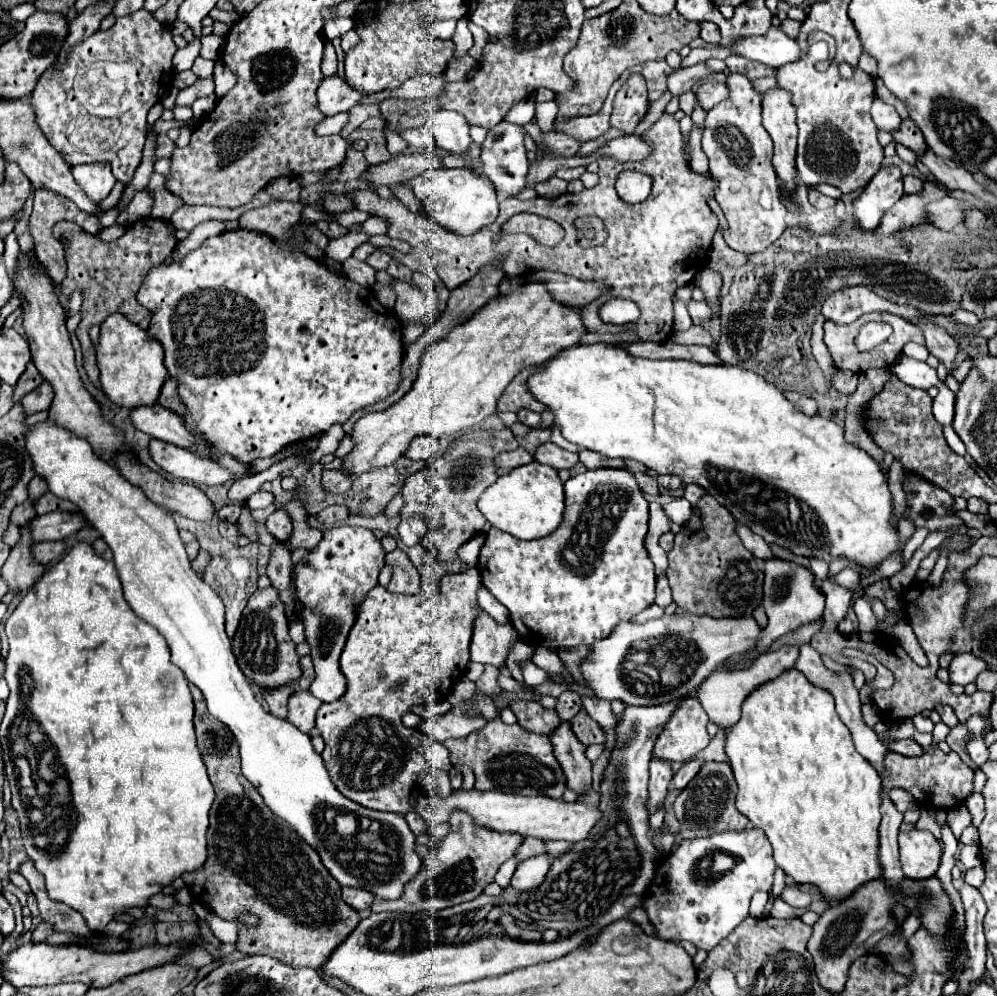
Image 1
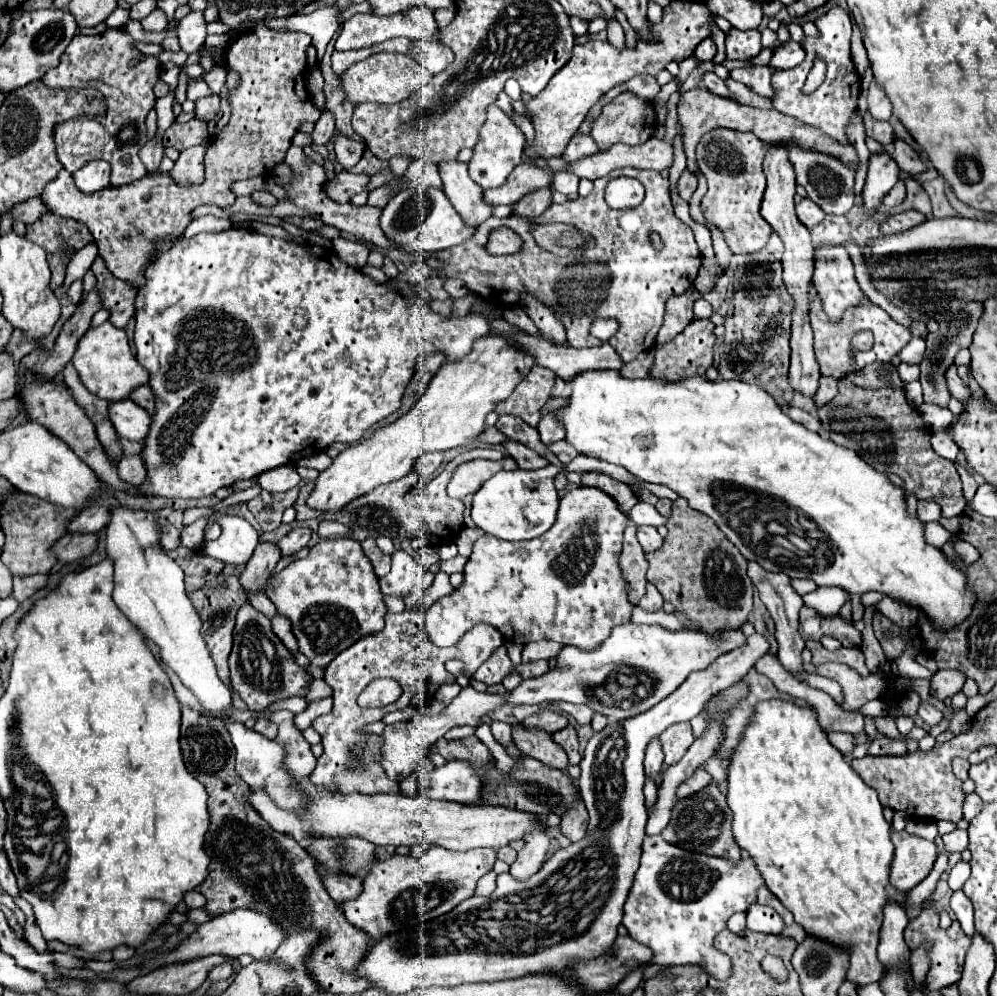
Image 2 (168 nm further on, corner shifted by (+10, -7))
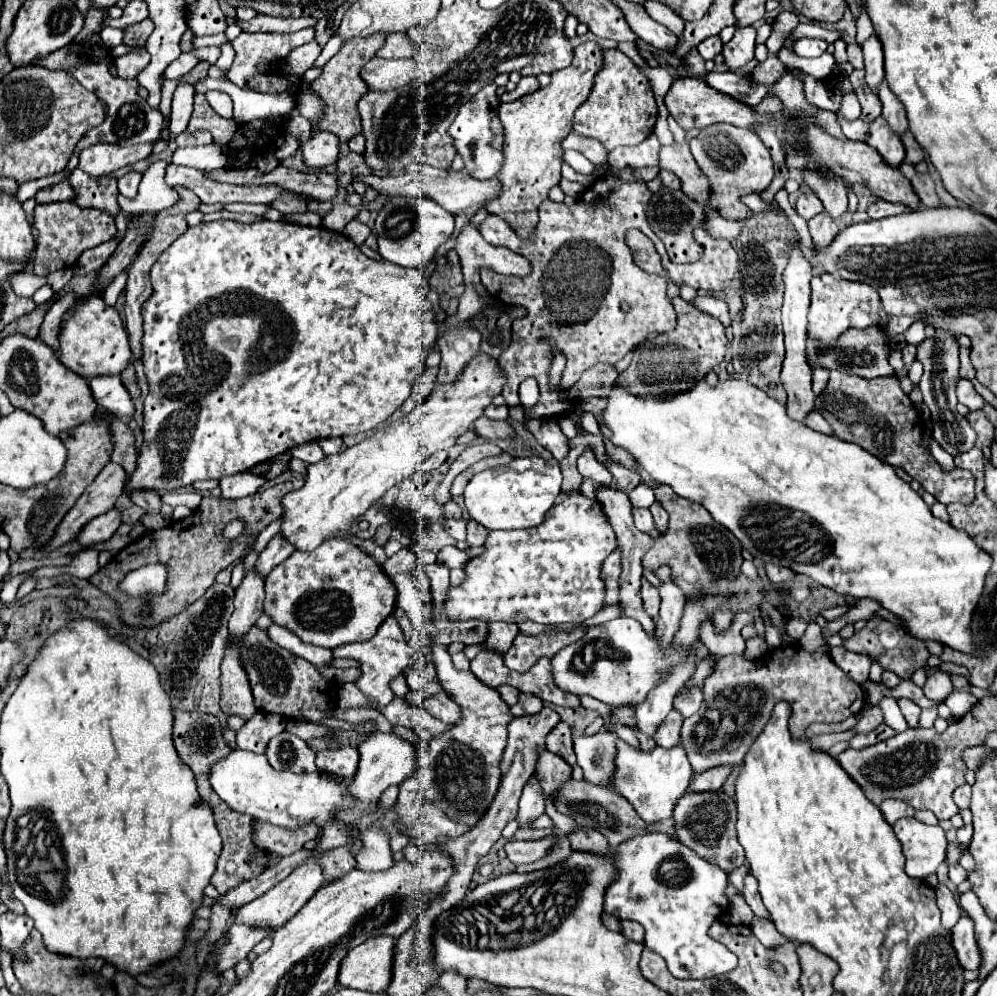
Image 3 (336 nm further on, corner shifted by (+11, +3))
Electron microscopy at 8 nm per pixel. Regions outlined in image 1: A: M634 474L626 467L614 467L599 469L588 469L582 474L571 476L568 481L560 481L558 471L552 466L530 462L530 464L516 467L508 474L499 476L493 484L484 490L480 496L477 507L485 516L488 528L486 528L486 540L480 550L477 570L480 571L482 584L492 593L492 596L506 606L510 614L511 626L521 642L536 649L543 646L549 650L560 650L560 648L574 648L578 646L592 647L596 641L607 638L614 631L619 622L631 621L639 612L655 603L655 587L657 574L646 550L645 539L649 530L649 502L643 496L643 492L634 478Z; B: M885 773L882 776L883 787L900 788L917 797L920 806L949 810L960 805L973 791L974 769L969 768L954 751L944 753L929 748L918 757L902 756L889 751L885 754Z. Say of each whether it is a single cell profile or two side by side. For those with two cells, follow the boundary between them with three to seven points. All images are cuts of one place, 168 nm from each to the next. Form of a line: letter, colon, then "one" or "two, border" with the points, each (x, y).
A: two, border (563, 483), (562, 519), (548, 535), (529, 540), (520, 539), (507, 531), (488, 526)
B: one

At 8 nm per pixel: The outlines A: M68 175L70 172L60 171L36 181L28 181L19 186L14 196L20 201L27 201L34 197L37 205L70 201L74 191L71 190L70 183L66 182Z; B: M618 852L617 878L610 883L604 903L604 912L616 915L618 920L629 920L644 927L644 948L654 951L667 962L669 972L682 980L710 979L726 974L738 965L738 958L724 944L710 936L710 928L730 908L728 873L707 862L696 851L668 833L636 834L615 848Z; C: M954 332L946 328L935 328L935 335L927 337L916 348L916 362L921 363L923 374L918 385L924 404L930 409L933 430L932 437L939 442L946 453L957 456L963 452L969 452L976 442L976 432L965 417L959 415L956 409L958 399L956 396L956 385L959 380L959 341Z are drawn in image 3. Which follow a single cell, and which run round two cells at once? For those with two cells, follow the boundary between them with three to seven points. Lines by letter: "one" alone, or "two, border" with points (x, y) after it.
A: two, border (65, 180), (62, 179), (42, 187), (34, 196)
B: one
C: one

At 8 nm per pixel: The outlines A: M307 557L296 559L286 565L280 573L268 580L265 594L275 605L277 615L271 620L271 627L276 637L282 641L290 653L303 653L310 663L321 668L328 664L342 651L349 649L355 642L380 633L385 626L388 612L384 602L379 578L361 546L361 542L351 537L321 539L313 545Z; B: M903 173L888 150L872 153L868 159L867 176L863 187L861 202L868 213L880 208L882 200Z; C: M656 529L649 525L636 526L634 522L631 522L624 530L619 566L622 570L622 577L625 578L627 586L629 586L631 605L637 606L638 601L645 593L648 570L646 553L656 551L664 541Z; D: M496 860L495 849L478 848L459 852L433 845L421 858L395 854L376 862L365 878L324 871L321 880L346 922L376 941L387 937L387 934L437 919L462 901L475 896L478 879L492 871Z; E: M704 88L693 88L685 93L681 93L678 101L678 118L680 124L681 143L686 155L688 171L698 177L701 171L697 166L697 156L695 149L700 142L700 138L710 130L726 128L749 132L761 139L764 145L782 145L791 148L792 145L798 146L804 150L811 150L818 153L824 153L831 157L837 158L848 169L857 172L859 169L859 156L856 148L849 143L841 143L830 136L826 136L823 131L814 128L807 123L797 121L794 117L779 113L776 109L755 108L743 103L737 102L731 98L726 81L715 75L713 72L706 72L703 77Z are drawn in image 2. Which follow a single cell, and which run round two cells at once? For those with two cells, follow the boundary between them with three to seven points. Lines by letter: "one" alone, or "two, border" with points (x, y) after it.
A: two, border (277, 614), (281, 614), (289, 621), (291, 632), (299, 650)
B: one
C: two, border (637, 526), (635, 537), (641, 548), (646, 552)
D: two, border (363, 878), (361, 891), (356, 896), (337, 904)
E: two, border (704, 88), (719, 96), (730, 98)

